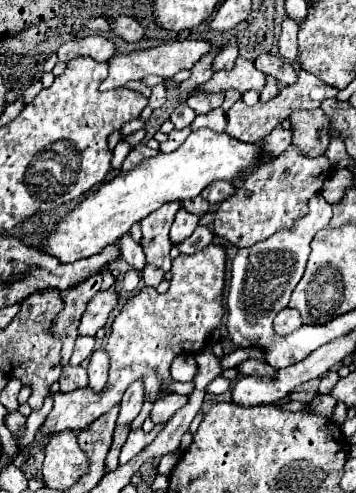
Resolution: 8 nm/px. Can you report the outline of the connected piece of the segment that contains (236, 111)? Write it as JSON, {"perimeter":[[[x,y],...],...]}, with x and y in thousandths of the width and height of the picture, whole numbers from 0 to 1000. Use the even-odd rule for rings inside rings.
{"perimeter":[[[843,142],[831,170],[792,178],[792,183],[781,187],[781,195],[764,199],[764,203],[747,207],[747,211],[691,215],[680,203],[669,203],[669,207],[640,223],[640,231],[635,231],[635,239],[640,239],[635,268],[640,268],[652,280],[674,284],[674,288],[725,292],[725,288],[742,284],[781,252],[792,252],[792,247],[820,231],[820,223],[876,223],[876,219],[893,219],[893,215],[904,211],[904,203],[933,199],[933,195],[944,195],[944,191],[949,191],[944,178],[899,166],[888,154],[865,150],[860,142]],[[876,174],[882,174],[882,178],[876,178]],[[871,199],[876,199],[876,211],[871,211]]]}

